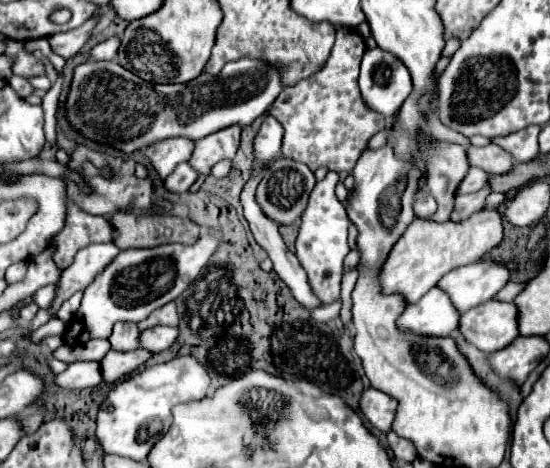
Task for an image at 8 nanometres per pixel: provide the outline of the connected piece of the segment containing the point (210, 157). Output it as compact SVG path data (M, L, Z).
M240 125L220 129L200 141L196 141L194 153L188 163L198 171L198 175L210 175L212 167L222 159L234 159L240 143Z

